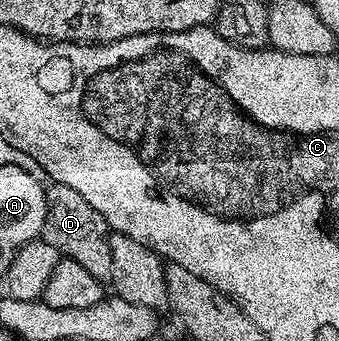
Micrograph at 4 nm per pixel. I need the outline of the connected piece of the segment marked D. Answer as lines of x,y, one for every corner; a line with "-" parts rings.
53,183
46,190
47,197
47,217
41,230
41,235
50,243
55,245
55,249
60,251
64,258
71,261
79,261
91,277
95,277
101,284
108,284
111,280
111,249
109,248
109,237
111,228
107,221
75,189
67,189
67,185

